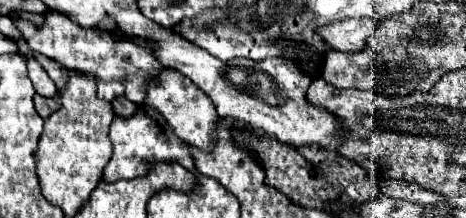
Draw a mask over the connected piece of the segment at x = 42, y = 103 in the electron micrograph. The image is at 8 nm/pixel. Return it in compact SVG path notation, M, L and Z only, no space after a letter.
M36 95L36 97L34 97L34 105L36 105L38 115L40 115L42 119L46 119L46 117L50 117L50 115L58 109L58 99L56 99L56 97L54 97L54 99L46 99L46 97Z

